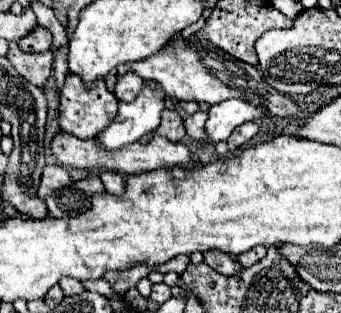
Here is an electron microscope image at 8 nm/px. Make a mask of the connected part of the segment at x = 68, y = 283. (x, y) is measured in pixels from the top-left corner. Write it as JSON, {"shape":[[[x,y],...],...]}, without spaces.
{"shape":[[[62,277],[62,279],[58,281],[58,285],[62,287],[64,295],[78,295],[78,293],[84,291],[82,283],[80,283],[78,279],[70,279],[70,277]]]}

